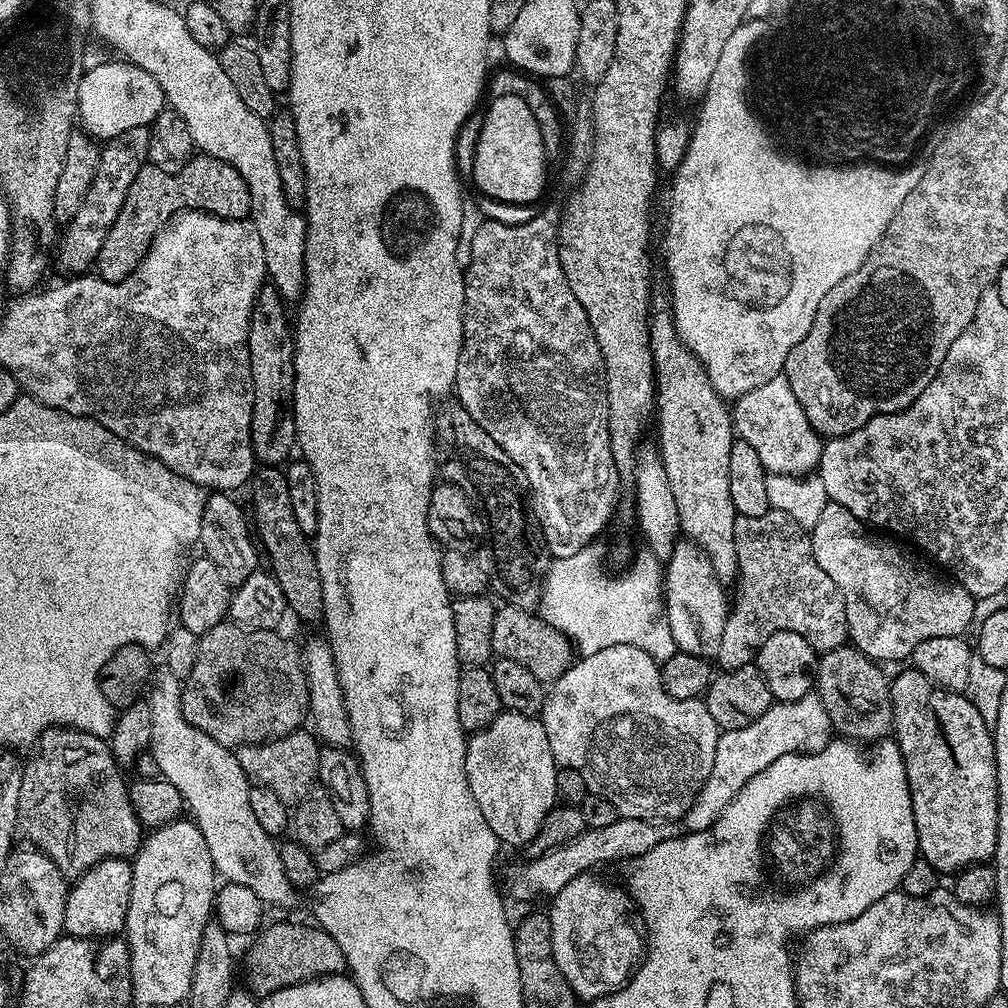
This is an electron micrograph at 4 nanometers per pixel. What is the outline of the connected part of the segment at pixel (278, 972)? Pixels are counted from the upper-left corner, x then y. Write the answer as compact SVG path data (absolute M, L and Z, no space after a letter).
M276 922L268 928L266 926L254 938L257 939L251 946L246 958L247 984L245 984L253 995L263 998L270 993L276 992L278 989L300 984L304 980L317 980L320 976L335 976L345 971L344 955L342 950L338 950L338 942L334 942L334 938L330 938L330 934L326 934L323 928L309 924Z

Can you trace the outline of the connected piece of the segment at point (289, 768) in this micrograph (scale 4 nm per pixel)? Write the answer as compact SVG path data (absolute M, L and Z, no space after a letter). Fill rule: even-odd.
M297 730L277 740L266 740L263 744L241 744L235 749L238 762L249 781L274 790L274 794L278 794L278 798L289 806L304 801L318 780L321 745L311 731L304 731Z

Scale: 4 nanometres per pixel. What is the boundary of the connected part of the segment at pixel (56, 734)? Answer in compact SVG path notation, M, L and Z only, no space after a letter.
M58 726L47 728L43 734L40 735L35 745L36 751L32 758L23 763L21 772L22 785L18 790L18 818L16 819L16 827L19 835L24 836L31 847L47 854L52 861L58 866L58 870L66 878L75 878L80 876L83 872L88 872L98 862L103 860L114 860L117 858L131 858L135 856L136 851L140 849L142 839L144 836L144 827L134 814L132 803L129 800L128 788L126 780L120 774L121 767L112 756L111 745L101 736L86 734L84 731L78 731L76 728L62 728Z

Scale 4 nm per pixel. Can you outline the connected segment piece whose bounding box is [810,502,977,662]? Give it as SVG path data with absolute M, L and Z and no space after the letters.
M831 502L826 506L826 510L822 510L818 522L814 522L810 530L814 558L818 566L822 566L822 570L826 570L830 578L834 578L834 586L838 586L844 599L851 647L857 648L862 655L877 662L907 661L918 642L926 642L926 638L964 636L967 628L973 627L977 597L971 596L961 584L949 582L947 579L944 581L942 577L935 576L910 553L903 552L896 544L891 544L896 542L891 539L875 540L874 537L868 536L867 531L869 532L869 529L863 520L850 514L850 510Z

